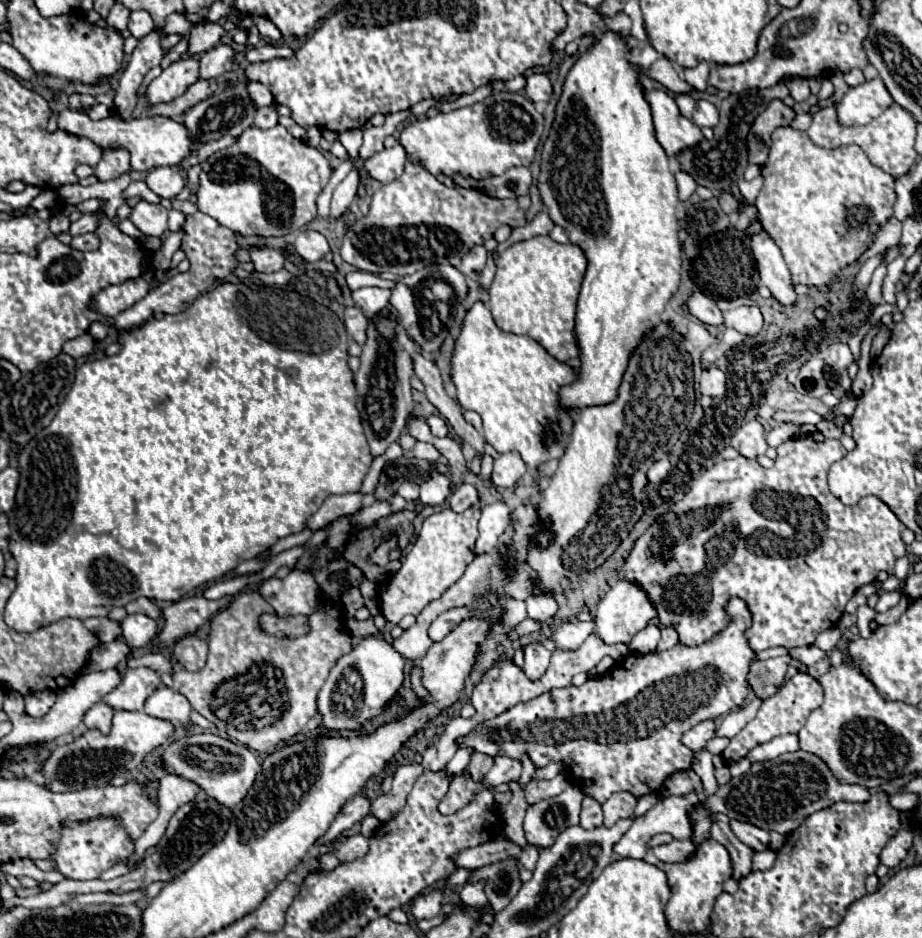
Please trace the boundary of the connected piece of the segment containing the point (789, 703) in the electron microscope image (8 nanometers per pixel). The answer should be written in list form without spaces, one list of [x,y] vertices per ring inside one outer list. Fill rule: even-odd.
[[[798,671],[794,677],[790,677],[790,679],[782,685],[782,689],[780,689],[774,697],[762,701],[762,705],[760,705],[756,717],[754,717],[736,737],[730,739],[730,745],[728,745],[728,747],[724,749],[724,753],[722,753],[724,763],[726,763],[726,765],[732,765],[732,763],[744,759],[756,745],[768,743],[768,741],[772,741],[774,737],[788,735],[788,733],[794,733],[794,735],[796,735],[796,733],[804,727],[804,723],[806,723],[810,711],[814,711],[816,707],[820,707],[822,701],[824,701],[824,691],[822,691],[820,683],[818,683],[814,677],[810,677],[808,673],[800,673],[800,671]]]

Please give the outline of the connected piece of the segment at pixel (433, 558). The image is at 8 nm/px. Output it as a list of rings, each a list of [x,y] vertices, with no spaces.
[[[470,507],[464,513],[454,513],[452,509],[442,509],[440,513],[424,519],[420,533],[416,535],[416,543],[412,549],[400,557],[402,567],[388,577],[378,589],[380,613],[388,623],[398,625],[404,615],[418,615],[428,603],[440,599],[450,585],[454,585],[466,571],[466,567],[474,561],[476,553],[472,551],[472,543],[476,543],[478,535],[478,519],[480,509]]]

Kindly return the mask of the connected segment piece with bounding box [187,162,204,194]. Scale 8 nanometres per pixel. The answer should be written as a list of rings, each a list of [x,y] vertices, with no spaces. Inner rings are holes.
[[[201,162],[195,166],[192,166],[187,170],[187,174],[188,174],[187,186],[191,190],[192,194],[194,194],[199,187],[199,174],[200,174],[200,171],[202,170],[203,164],[204,162]]]

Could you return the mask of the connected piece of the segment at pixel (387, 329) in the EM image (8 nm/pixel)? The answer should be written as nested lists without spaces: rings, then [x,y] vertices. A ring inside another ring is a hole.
[[[362,287],[358,291],[352,291],[352,299],[356,301],[356,305],[360,305],[364,309],[364,315],[370,321],[368,339],[366,339],[366,343],[362,347],[362,355],[360,355],[362,365],[360,365],[360,371],[356,371],[356,375],[354,375],[356,393],[358,393],[356,395],[358,411],[362,415],[362,425],[364,425],[364,433],[368,437],[372,455],[382,455],[384,449],[402,435],[402,431],[406,429],[406,423],[412,415],[412,407],[414,407],[410,385],[398,383],[400,365],[398,365],[396,343],[406,331],[404,331],[404,325],[400,323],[400,317],[396,317],[396,309],[388,303],[390,289]]]

